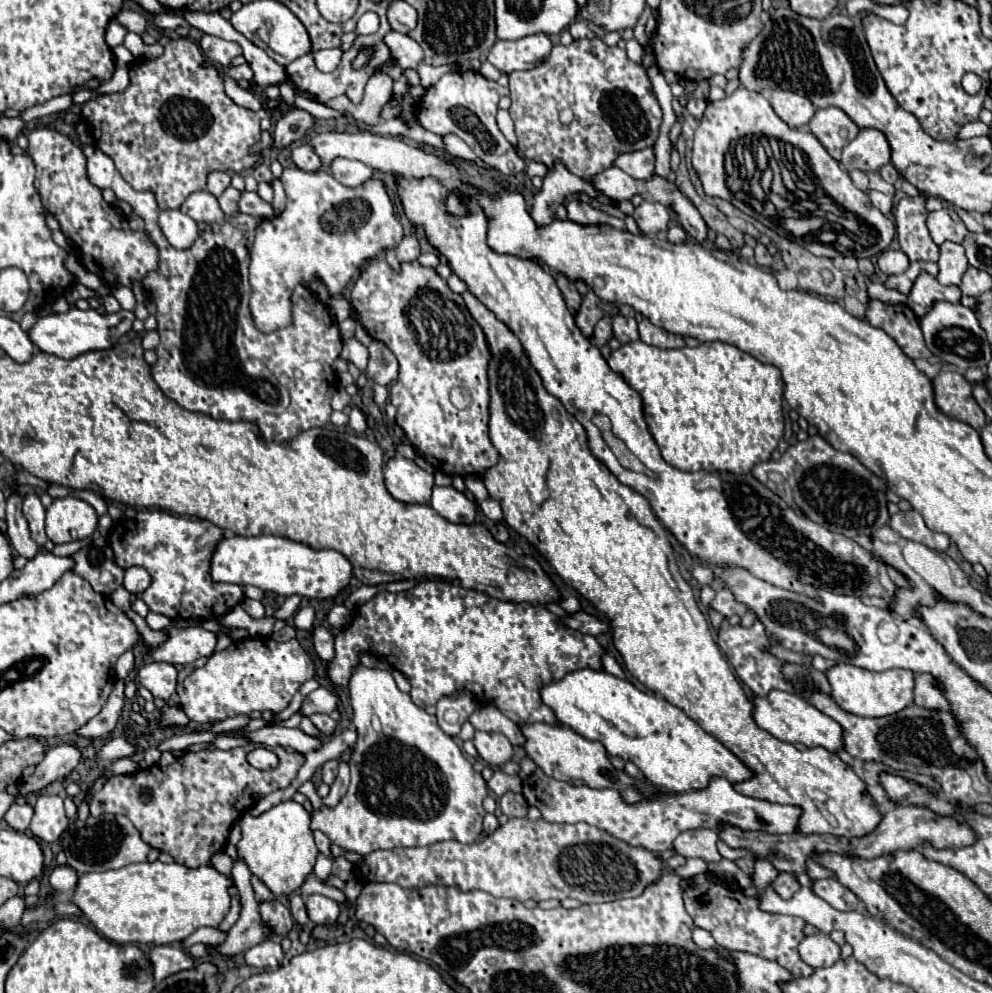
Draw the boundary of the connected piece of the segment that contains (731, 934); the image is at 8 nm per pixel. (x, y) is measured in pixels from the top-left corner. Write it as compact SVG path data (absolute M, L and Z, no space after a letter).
M705 873L691 877L691 885L683 891L685 909L691 915L695 927L701 927L713 935L713 939L731 951L753 953L771 961L777 961L795 977L811 975L811 967L805 965L797 953L797 945L803 941L805 921L799 917L767 913L759 909L761 897L745 897L739 887L731 887L735 883L713 883L707 879Z

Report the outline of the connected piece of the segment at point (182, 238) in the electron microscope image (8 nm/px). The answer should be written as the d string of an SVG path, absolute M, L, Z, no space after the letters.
M165 209L159 215L159 225L167 237L167 241L175 247L175 249L189 249L197 237L199 237L199 229L197 223L175 209Z

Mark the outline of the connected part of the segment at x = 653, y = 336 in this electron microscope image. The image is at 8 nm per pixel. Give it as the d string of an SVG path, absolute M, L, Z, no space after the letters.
M645 317L639 321L639 335L641 335L643 343L653 345L653 347L661 347L661 349L673 349L673 347L683 347L685 345L681 335L675 335L675 333L669 333L665 329L661 329L661 327L655 327Z

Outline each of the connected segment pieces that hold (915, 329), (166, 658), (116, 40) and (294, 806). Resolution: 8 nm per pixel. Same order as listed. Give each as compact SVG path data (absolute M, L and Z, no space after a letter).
M871 301L865 321L883 329L911 359L931 357L931 351L927 351L923 341L919 319L907 305L885 305L881 301Z
M201 627L175 629L159 647L155 647L149 653L145 661L187 665L197 661L199 657L209 657L215 649L215 641L217 641L217 635Z
M111 21L111 23L107 25L107 31L105 31L105 43L107 43L109 47L117 47L117 45L123 43L125 33L127 33L127 29L125 29L123 25Z
M285 801L259 817L245 813L239 821L243 829L243 839L237 843L239 859L249 865L251 873L257 875L275 897L289 897L303 885L305 877L313 873L319 849L315 847L309 823L309 813L295 801Z

